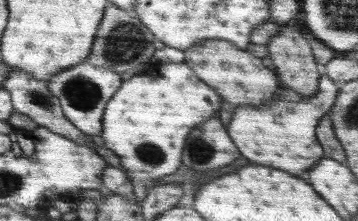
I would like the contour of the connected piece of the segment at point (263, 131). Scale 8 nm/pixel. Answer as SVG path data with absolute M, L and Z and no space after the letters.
M325 74L320 81L320 89L313 97L302 97L302 100L295 102L289 101L289 98L283 95L272 97L272 101L261 107L240 105L235 108L233 119L229 123L229 135L237 149L241 149L241 155L251 163L285 169L287 173L303 177L325 156L324 148L317 138L317 124L323 115L332 111L342 85L342 82L336 82Z

